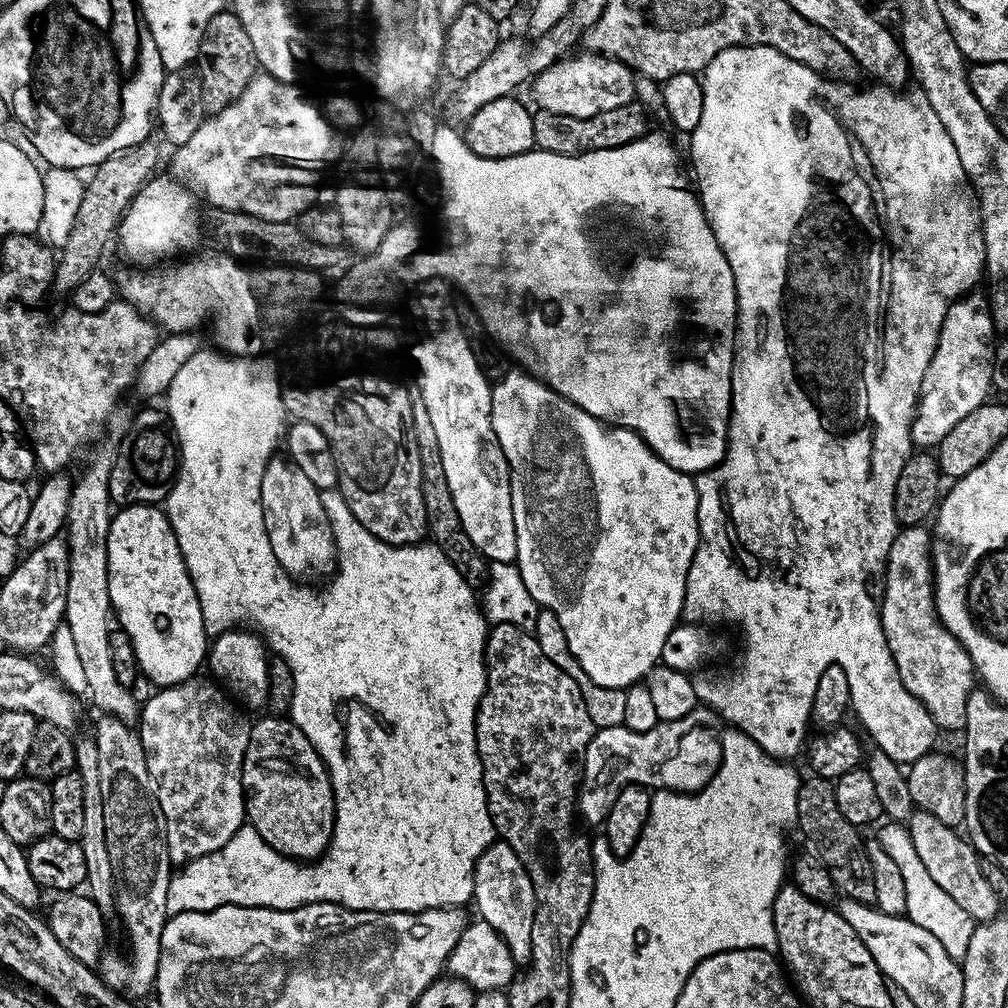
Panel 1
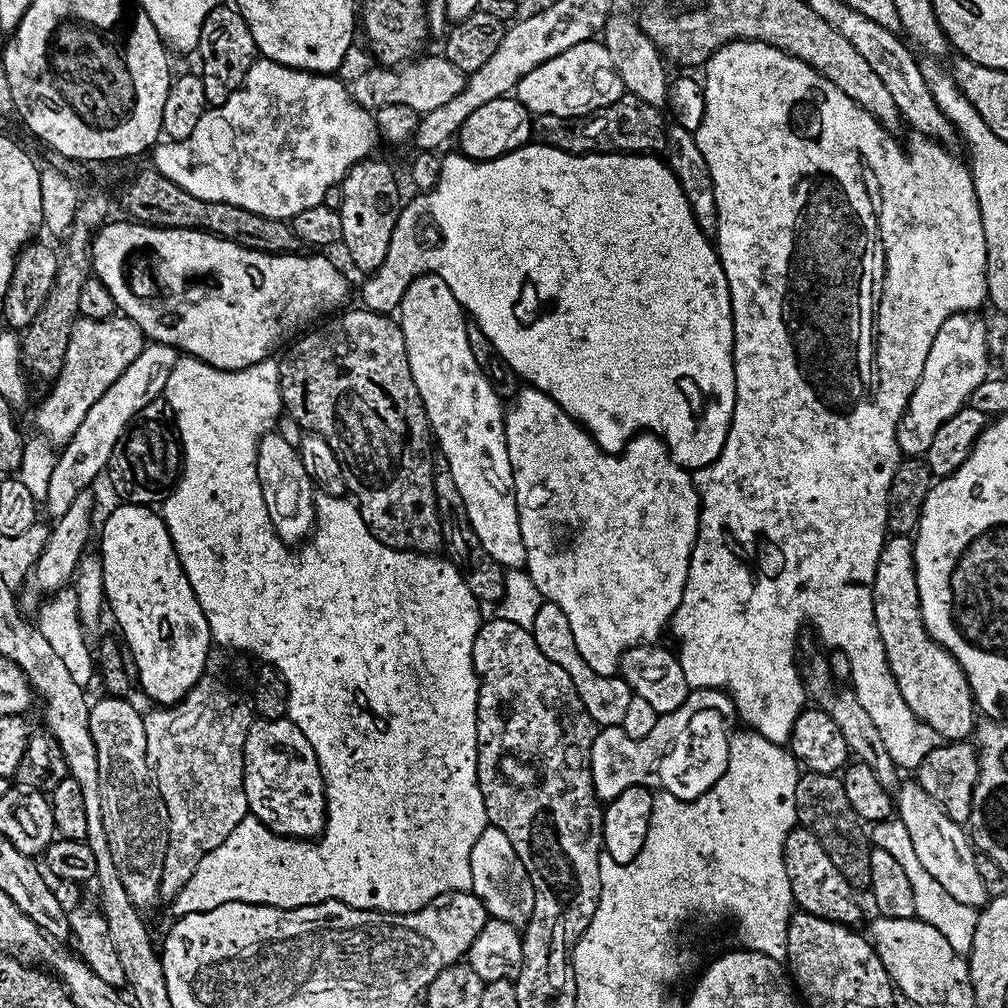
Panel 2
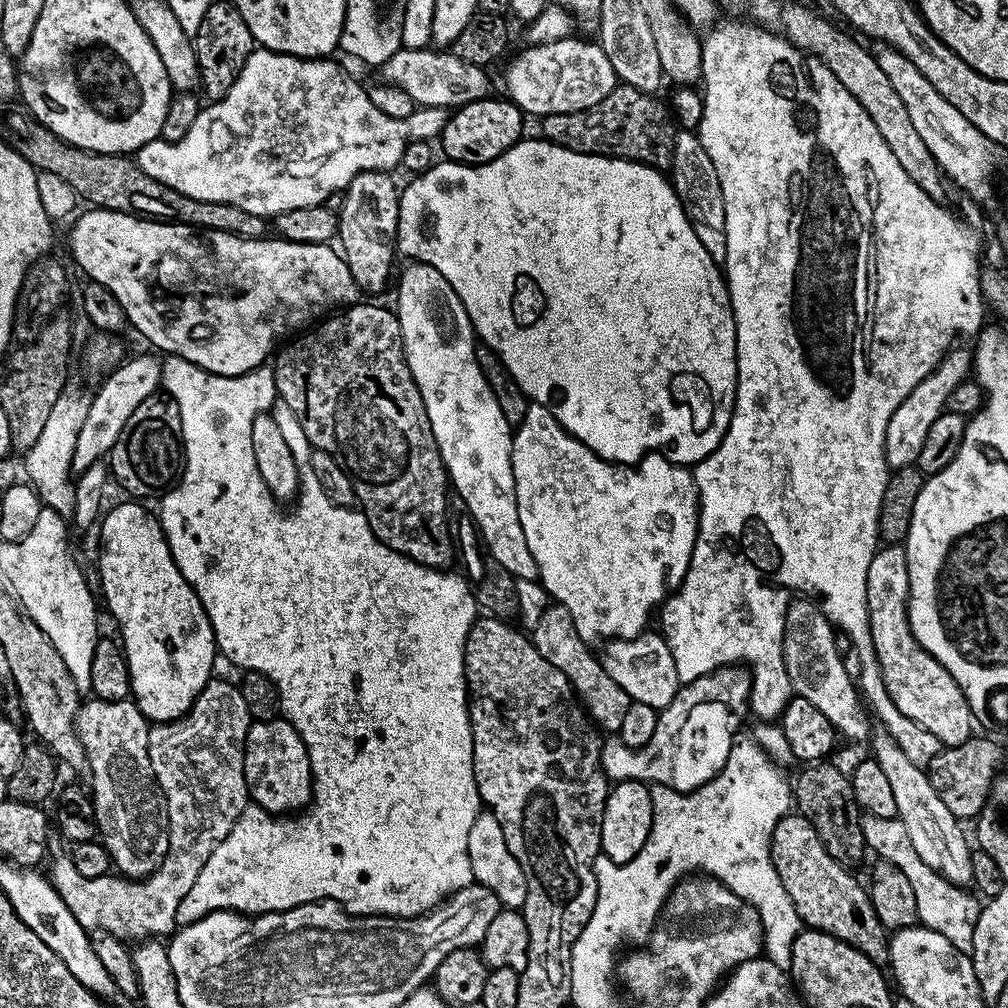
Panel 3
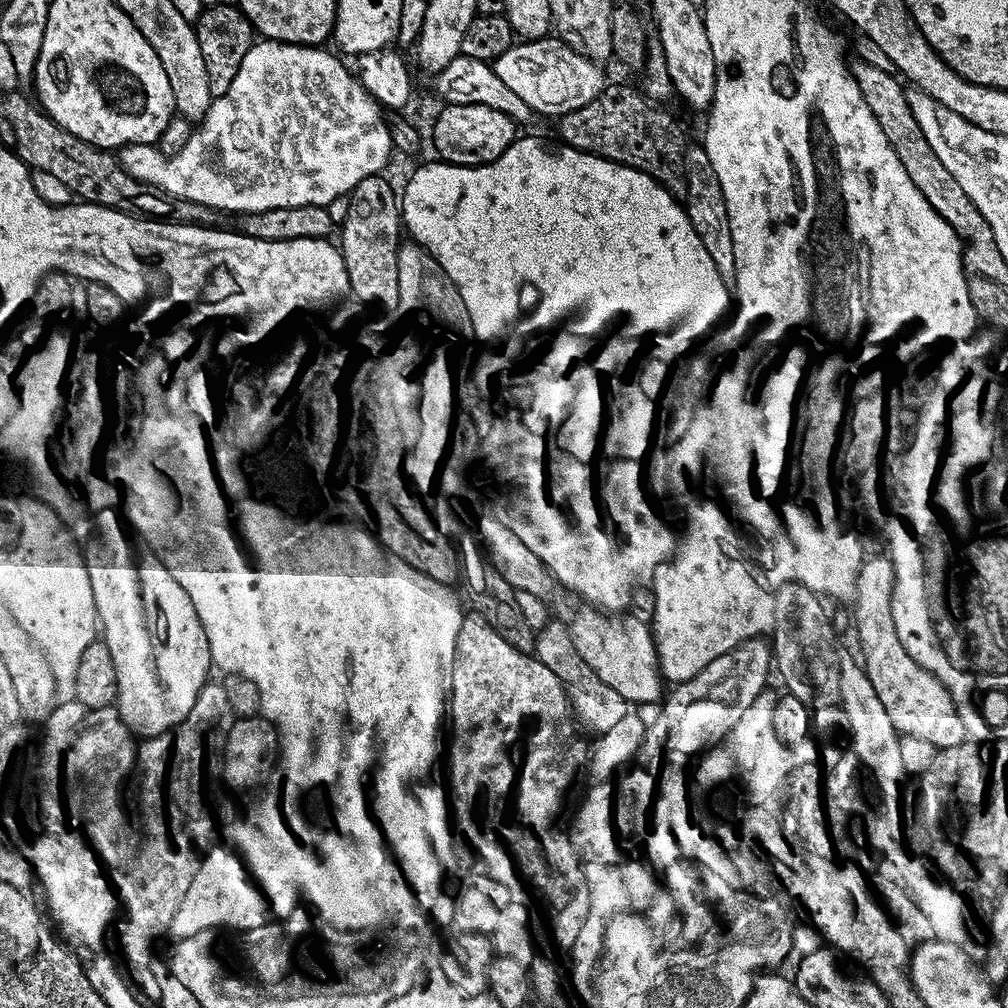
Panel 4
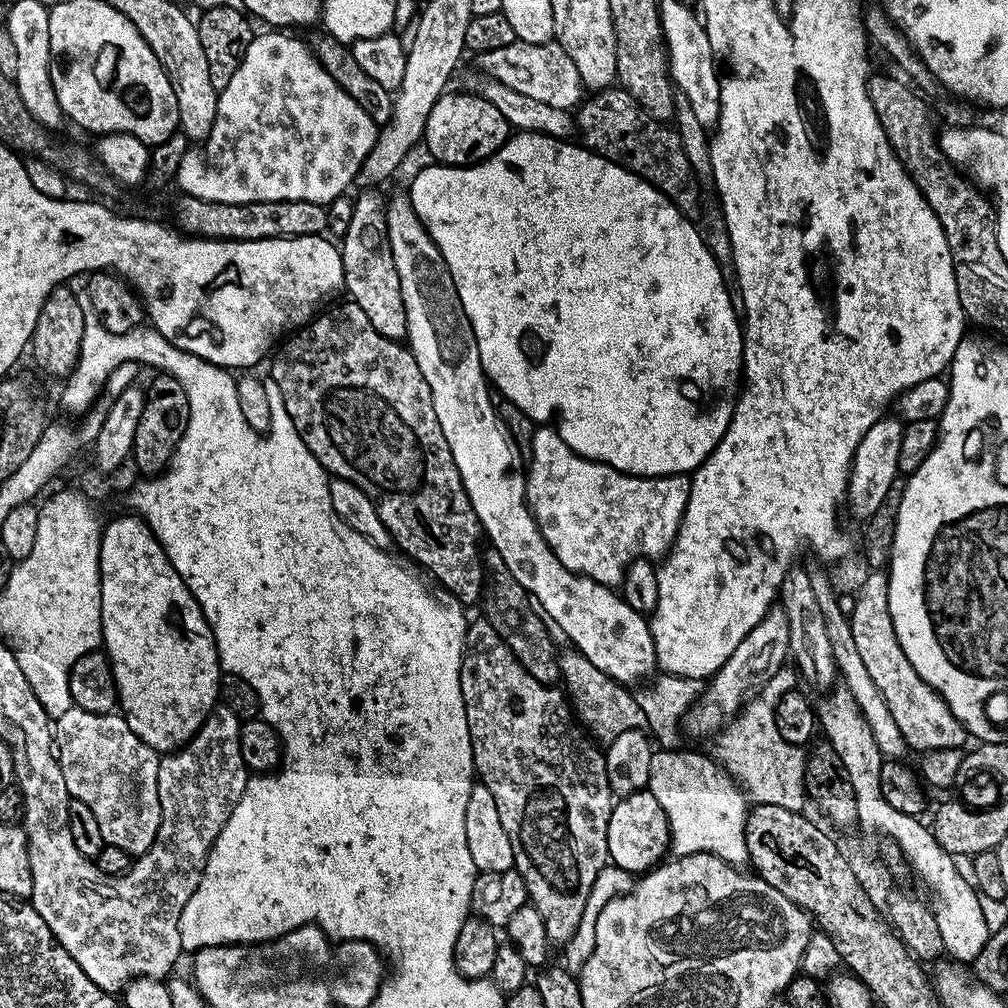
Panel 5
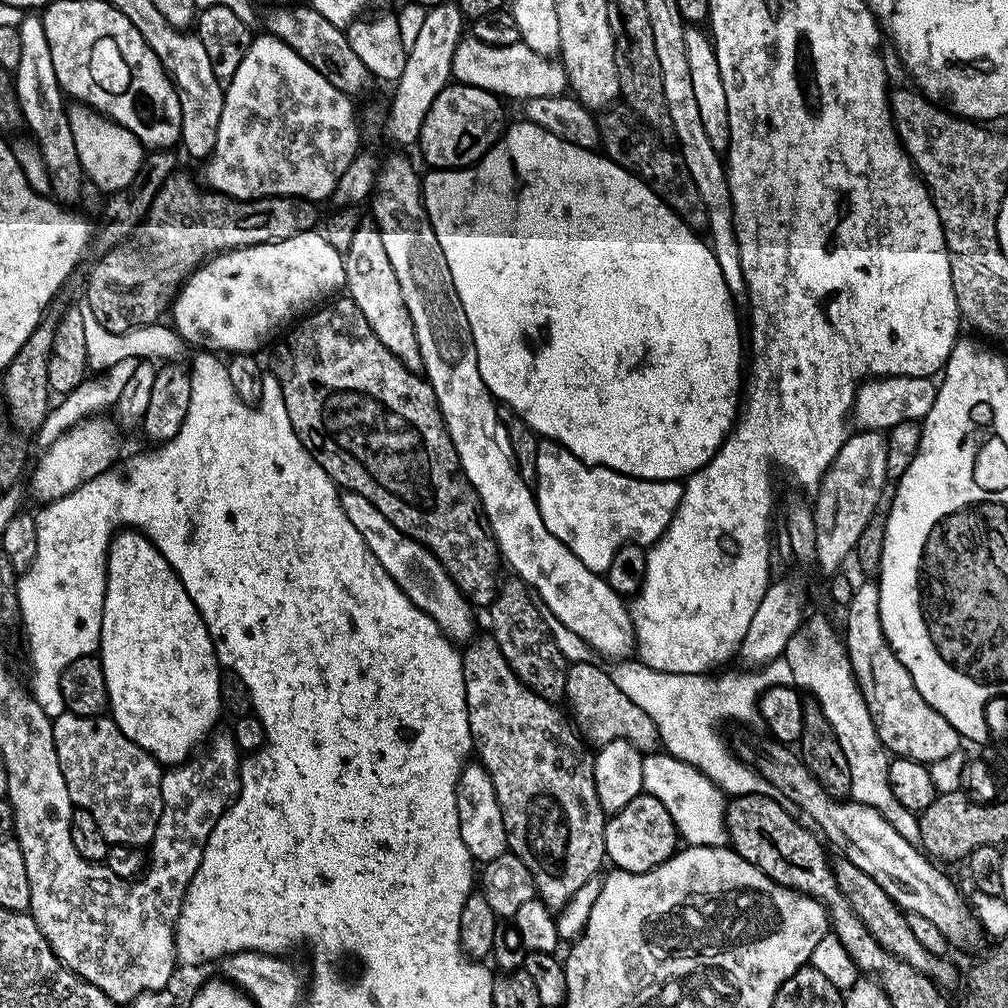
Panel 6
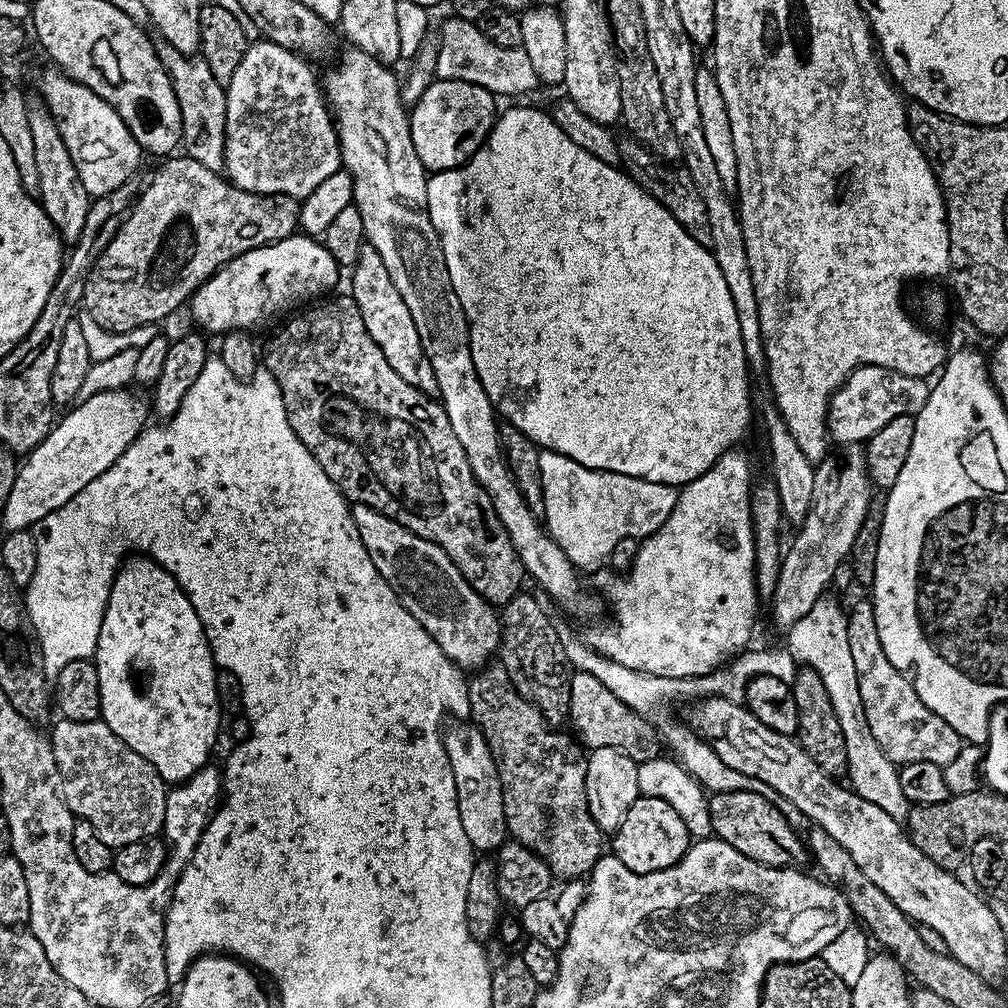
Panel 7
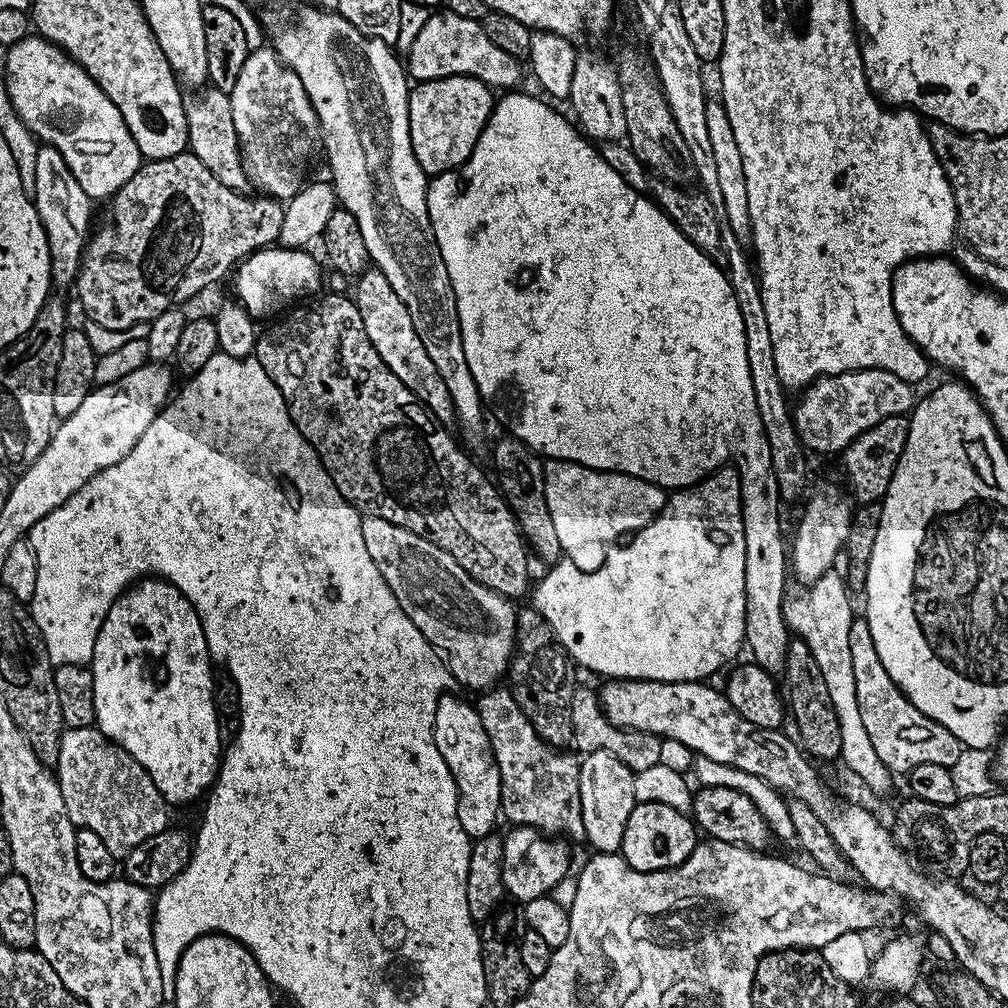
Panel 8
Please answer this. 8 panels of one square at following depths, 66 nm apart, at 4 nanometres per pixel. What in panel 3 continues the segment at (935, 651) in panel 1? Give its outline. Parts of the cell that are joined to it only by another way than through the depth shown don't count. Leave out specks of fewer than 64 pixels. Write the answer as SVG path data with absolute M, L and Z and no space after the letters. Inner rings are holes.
M884 544L877 547L874 558L870 562L870 570L866 570L866 602L868 603L868 621L870 622L870 638L874 642L874 650L876 651L876 661L880 667L880 673L882 674L882 682L886 686L886 690L890 694L890 698L894 702L894 706L898 706L898 710L906 718L910 718L910 722L914 722L917 728L925 728L930 730L930 734L934 738L940 740L941 745L944 748L952 748L962 746L964 742L974 736L974 730L972 730L972 724L974 725L974 717L970 706L966 702L966 698L962 694L962 690L958 686L958 682L954 682L954 678L949 672L946 671L938 661L934 659L931 654L928 653L924 647L914 638L914 634L910 630L910 622L908 621L908 591L910 590L910 574L908 573L908 554L907 551L900 544Z

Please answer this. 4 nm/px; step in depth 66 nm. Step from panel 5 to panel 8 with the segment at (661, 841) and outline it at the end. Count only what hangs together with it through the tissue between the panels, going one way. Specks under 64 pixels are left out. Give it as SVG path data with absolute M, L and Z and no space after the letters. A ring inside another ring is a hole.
M642 802L641 804L636 803L630 811L630 818L627 819L618 852L634 870L661 872L663 868L676 868L682 862L686 862L686 858L690 858L690 854L696 849L697 843L698 829L685 813L674 810L674 806L662 806L662 802Z

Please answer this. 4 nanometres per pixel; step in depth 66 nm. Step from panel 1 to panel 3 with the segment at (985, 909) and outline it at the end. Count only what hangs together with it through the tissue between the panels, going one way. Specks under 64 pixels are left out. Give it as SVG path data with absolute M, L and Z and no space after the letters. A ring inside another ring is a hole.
M873 731L871 746L873 752L871 755L876 764L882 766L882 774L886 774L890 782L890 790L894 793L896 815L902 826L906 826L906 834L910 834L910 846L914 846L918 858L922 858L926 866L930 866L939 876L945 876L950 883L961 886L971 885L973 849L968 848L968 840L960 829L961 821L950 812L942 799L938 798L927 771L914 766L914 762L910 762L910 758L902 754L898 742L894 742L889 732Z

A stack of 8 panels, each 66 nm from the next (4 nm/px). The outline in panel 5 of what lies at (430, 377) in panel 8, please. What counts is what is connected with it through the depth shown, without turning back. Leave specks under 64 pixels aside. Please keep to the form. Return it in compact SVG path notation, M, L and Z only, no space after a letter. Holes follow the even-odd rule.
M364 190L353 199L354 215L350 218L350 230L342 237L339 245L342 266L344 267L344 288L349 292L351 303L362 306L366 318L382 334L391 340L403 341L408 334L408 323L406 322L406 306L402 302L402 290L398 282L398 270L394 266L394 258L390 250L390 238L386 226L386 196L380 190Z

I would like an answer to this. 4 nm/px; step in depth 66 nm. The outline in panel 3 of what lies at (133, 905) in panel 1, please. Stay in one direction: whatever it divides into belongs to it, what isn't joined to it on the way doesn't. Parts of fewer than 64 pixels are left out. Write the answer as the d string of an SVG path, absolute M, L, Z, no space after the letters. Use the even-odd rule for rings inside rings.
M88 698L76 711L76 733L84 747L87 771L92 771L90 795L96 811L99 839L115 871L129 880L142 880L156 871L168 853L168 822L162 807L162 793L156 786L156 775L148 753L149 721L131 699L98 700Z

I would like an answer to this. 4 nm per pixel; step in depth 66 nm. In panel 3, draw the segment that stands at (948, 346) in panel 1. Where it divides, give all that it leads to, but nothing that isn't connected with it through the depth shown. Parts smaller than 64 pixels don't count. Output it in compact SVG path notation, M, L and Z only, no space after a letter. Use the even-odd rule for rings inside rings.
M959 346L953 347L945 352L939 366L933 368L931 374L926 378L922 378L922 382L918 382L918 386L914 386L914 390L910 390L910 394L904 399L902 406L898 406L898 410L894 410L894 414L890 414L884 443L888 454L889 469L910 468L919 461L922 446L926 443L926 436L930 434L930 426L934 426L934 422L946 411L948 400L954 394L954 390L969 379L973 368L973 353L969 349L967 352L966 349L959 348Z

